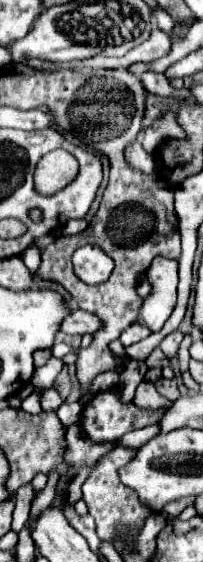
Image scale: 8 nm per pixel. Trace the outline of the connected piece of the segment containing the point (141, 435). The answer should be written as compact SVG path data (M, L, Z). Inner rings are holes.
M150 424L146 428L140 428L140 430L134 430L134 432L128 432L120 438L118 444L122 446L132 446L132 448L140 448L144 442L152 440L154 436L160 434L160 424Z

